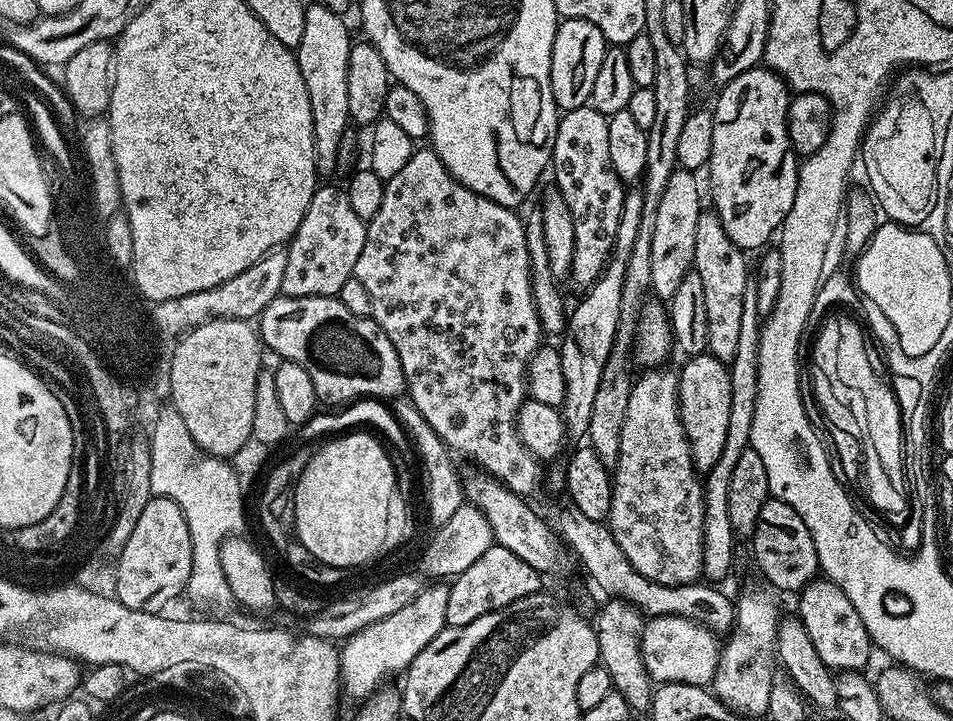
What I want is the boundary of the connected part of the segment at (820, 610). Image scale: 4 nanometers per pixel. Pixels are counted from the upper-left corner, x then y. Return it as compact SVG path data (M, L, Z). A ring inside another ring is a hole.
M817 578L805 586L797 600L797 615L806 627L814 648L821 655L822 662L834 672L865 669L874 648L858 610L855 610L845 592L828 579Z

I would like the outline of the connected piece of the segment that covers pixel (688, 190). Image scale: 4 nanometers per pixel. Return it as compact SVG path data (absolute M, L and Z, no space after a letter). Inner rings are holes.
M677 167L670 174L669 181L662 193L655 215L654 236L650 241L651 291L656 292L661 301L671 301L674 290L686 274L694 268L694 246L698 234L698 218L702 211L700 205L700 184L696 181L697 173L687 168Z

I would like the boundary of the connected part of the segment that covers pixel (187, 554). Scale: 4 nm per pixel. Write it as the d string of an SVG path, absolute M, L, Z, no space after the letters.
M157 496L139 515L130 538L126 538L125 548L115 561L115 599L130 610L163 613L167 609L164 607L187 589L191 565L192 547L186 518L173 500Z

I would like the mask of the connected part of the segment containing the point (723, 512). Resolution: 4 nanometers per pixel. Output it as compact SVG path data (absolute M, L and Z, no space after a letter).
M750 282L742 298L742 326L738 333L738 347L732 363L728 365L730 374L730 419L726 425L726 446L718 462L706 473L704 485L704 571L703 579L720 582L723 576L732 572L732 555L736 552L738 537L730 526L730 473L743 452L748 452L752 442L754 426L754 402L758 402L758 342L762 317L758 310L756 285Z

